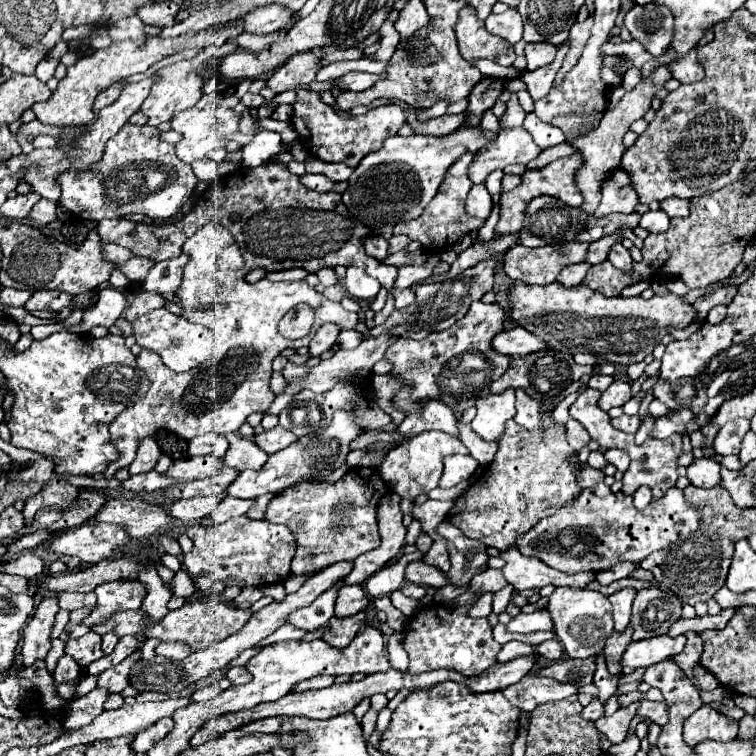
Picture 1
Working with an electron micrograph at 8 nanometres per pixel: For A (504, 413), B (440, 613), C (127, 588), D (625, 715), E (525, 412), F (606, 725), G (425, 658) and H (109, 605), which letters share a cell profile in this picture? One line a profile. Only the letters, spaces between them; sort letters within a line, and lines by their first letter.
A
B G
C H
D F
E

